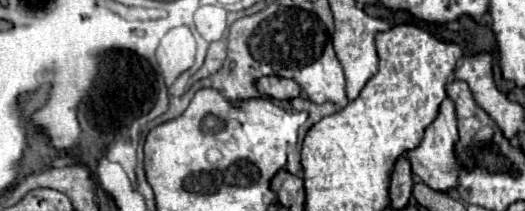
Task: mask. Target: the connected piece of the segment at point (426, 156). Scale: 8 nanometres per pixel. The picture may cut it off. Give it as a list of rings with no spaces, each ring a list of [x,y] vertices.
[[[446,98],[440,106],[438,118],[426,128],[420,146],[406,154],[412,164],[412,172],[418,176],[418,180],[428,184],[432,190],[440,190],[440,192],[448,194],[448,192],[456,190],[456,186],[458,186],[458,174],[460,174],[462,166],[456,158],[456,138],[458,138],[458,130],[456,130],[454,102],[450,98]]]

